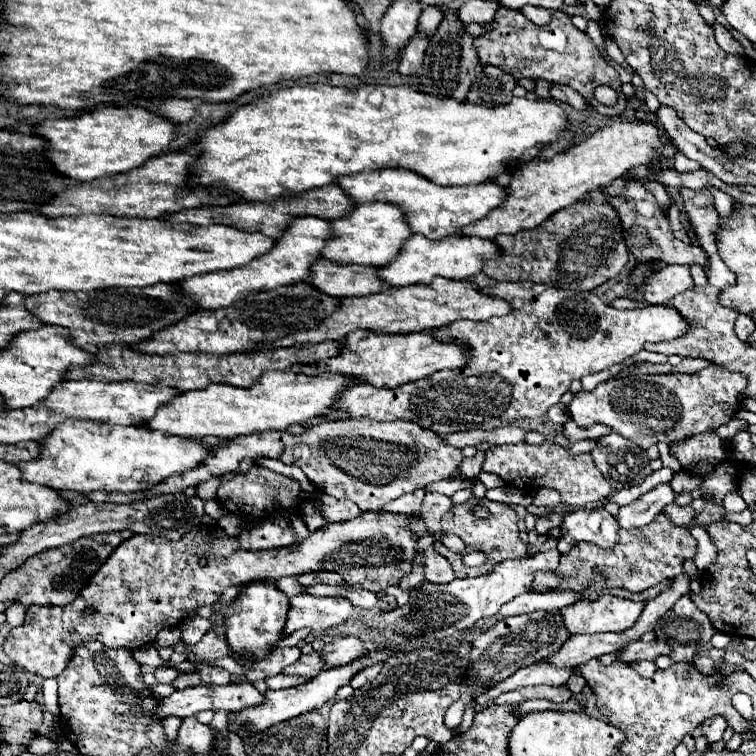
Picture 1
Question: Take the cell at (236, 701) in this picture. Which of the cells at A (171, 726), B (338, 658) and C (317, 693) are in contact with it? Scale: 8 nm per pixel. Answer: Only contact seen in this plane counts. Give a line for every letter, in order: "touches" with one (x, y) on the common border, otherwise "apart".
A: touches (175, 716)
B: apart
C: touches (250, 706)

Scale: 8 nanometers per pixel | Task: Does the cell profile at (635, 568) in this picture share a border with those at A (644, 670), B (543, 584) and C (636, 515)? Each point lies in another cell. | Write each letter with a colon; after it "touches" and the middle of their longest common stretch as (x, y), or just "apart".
A: apart
B: touches (558, 582)
C: touches (643, 525)

